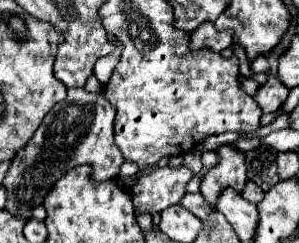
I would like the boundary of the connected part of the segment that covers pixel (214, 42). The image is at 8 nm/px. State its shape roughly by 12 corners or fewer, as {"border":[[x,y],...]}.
{"border":[[205,22],[191,34],[191,50],[229,48],[229,32],[217,32]]}

